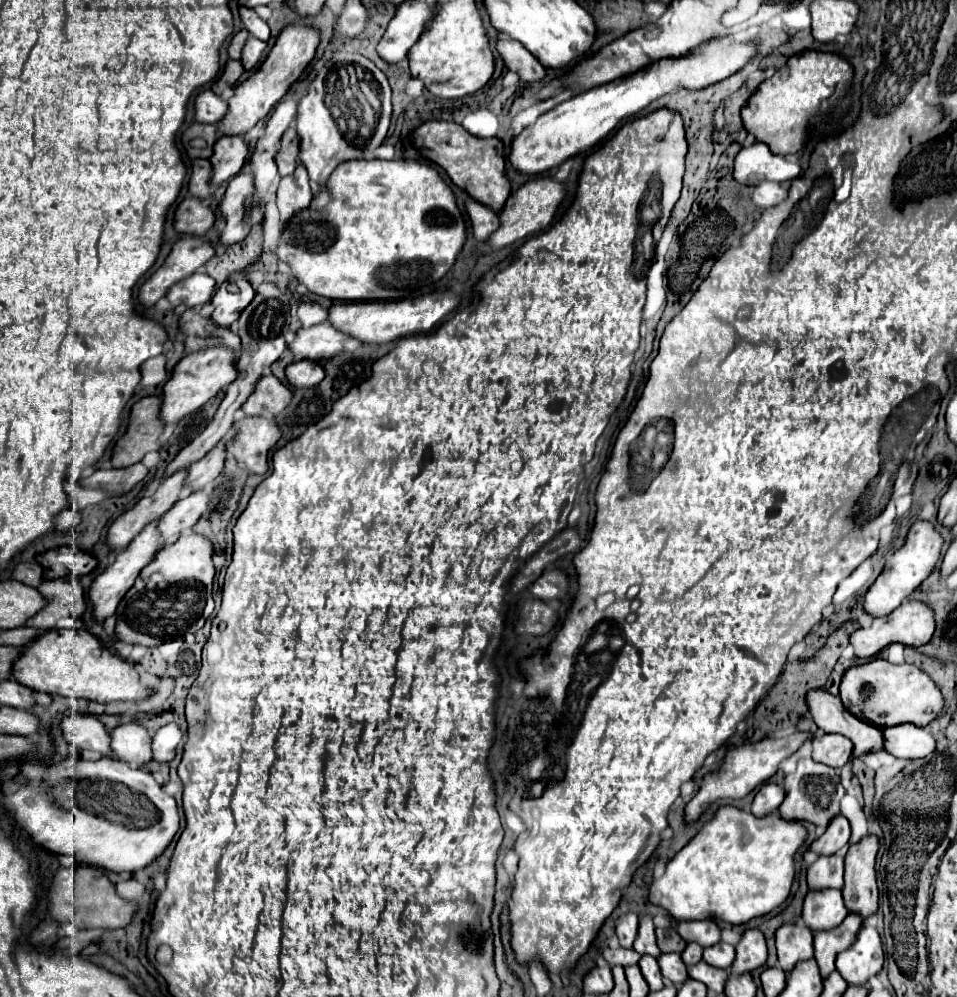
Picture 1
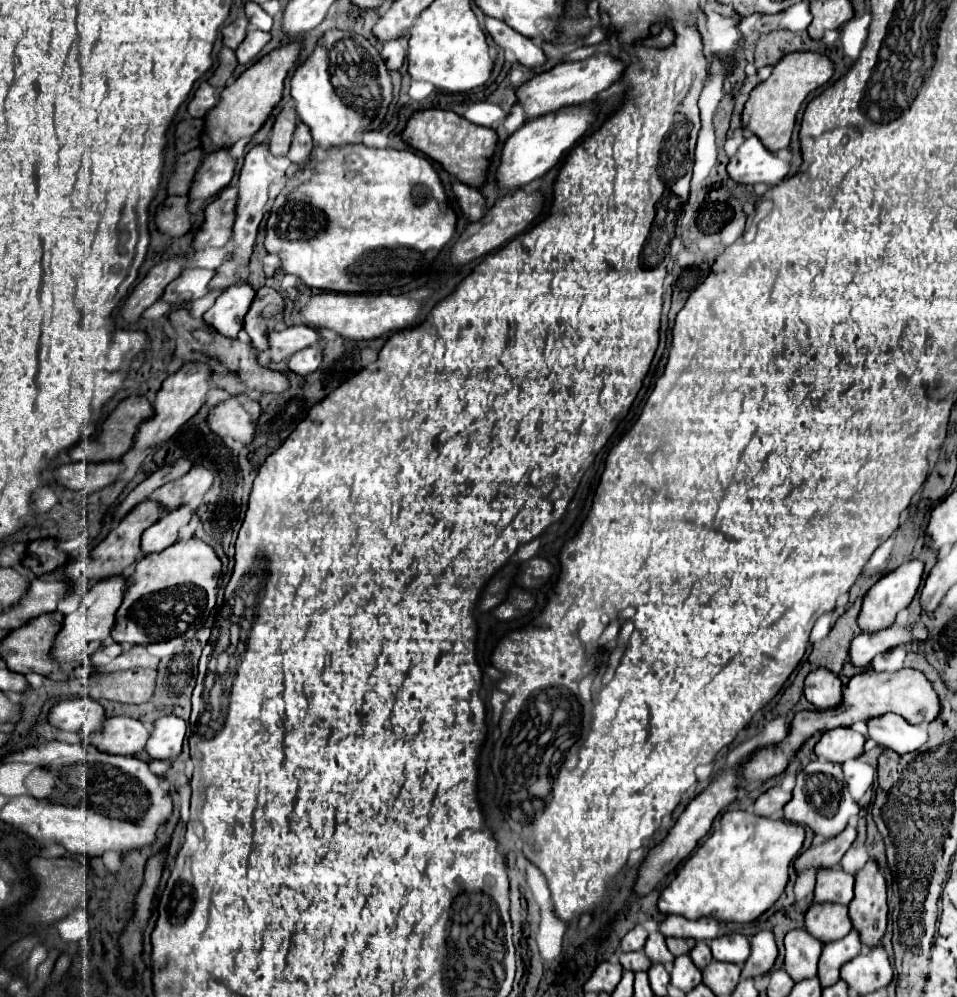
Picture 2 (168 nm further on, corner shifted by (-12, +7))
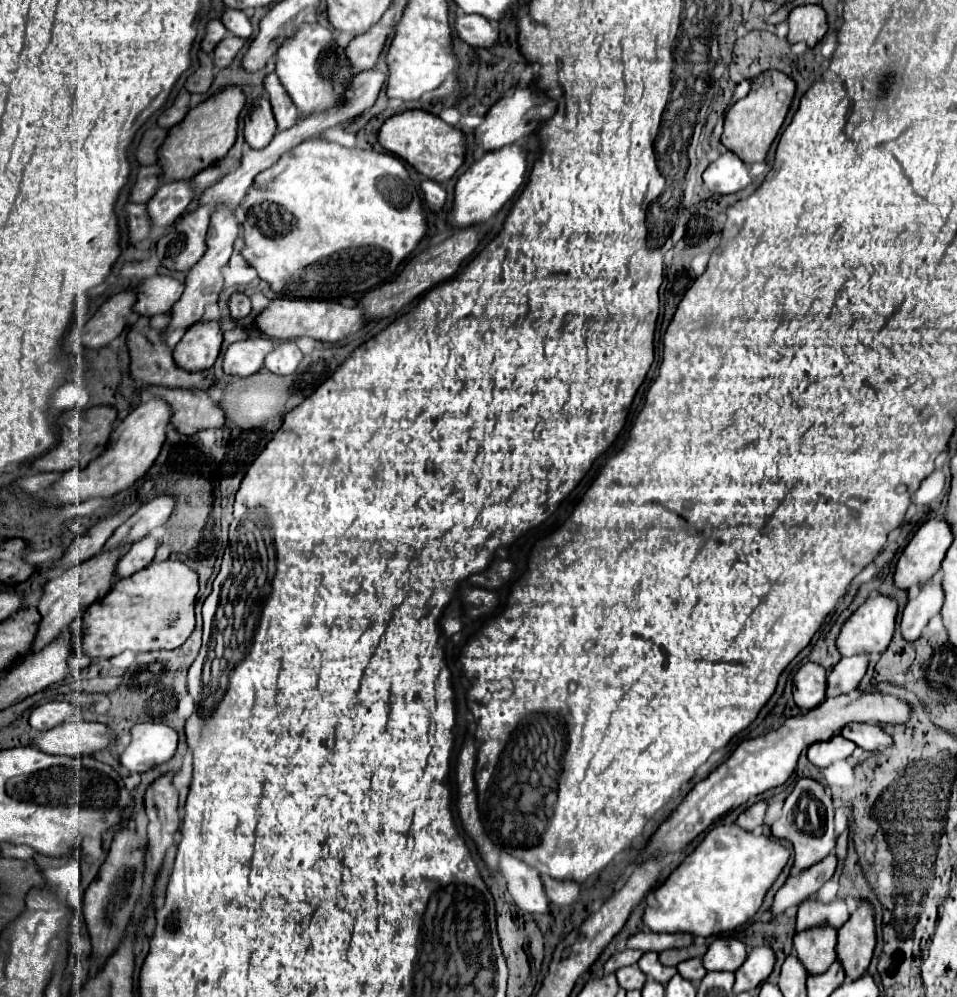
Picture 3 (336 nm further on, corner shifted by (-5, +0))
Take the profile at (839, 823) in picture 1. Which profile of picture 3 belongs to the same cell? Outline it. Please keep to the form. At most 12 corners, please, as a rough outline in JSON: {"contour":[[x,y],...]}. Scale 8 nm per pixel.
{"contour":[[835,853],[791,875],[773,899],[771,917],[801,905],[833,877]]}

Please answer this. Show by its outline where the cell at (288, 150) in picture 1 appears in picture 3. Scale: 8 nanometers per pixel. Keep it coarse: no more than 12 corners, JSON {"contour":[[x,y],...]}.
{"contour":[[253,99],[245,119],[245,141],[253,149],[273,139],[277,125],[271,103]]}

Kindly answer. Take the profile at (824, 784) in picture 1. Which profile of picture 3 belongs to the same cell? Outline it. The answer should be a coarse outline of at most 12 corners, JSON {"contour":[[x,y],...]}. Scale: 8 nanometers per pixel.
{"contour":[[813,779],[785,799],[775,839],[803,871],[835,849],[833,805]]}

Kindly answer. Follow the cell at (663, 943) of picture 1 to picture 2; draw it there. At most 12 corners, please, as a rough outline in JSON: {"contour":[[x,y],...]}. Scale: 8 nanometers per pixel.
{"contour":[[666,938],[674,956],[682,956],[694,948],[692,938]]}

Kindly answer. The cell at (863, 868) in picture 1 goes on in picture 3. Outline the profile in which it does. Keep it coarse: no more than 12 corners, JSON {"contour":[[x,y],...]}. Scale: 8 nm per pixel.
{"contour":[[863,901],[837,931],[847,981],[863,977],[875,947],[873,907]]}

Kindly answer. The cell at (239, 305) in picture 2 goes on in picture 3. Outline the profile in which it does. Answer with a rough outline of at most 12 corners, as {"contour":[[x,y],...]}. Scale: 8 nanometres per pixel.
{"contour":[[217,321],[195,323],[173,349],[187,371],[213,367],[223,343]]}

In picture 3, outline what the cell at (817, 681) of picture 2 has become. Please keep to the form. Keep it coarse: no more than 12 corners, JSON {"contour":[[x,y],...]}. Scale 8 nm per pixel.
{"contour":[[805,663],[793,677],[797,707],[813,709],[825,699],[827,673]]}

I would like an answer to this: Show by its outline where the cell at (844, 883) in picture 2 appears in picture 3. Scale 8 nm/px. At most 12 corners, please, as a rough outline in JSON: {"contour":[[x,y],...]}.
{"contour":[[805,901],[797,931],[831,925],[839,929],[849,911],[845,901]]}

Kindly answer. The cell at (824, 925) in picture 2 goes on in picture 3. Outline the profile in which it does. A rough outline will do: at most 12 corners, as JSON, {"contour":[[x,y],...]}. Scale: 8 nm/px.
{"contour":[[837,931],[795,935],[795,955],[807,975],[821,975],[835,961]]}

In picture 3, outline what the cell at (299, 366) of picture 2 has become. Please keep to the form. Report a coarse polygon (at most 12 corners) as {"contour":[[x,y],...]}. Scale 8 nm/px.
{"contour":[[295,341],[277,343],[265,367],[277,375],[297,369],[303,353]]}

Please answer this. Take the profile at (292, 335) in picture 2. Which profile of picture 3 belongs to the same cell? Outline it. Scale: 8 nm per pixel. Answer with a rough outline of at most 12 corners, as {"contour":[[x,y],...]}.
{"contour":[[249,337],[227,347],[223,373],[253,375],[273,349],[267,337]]}

